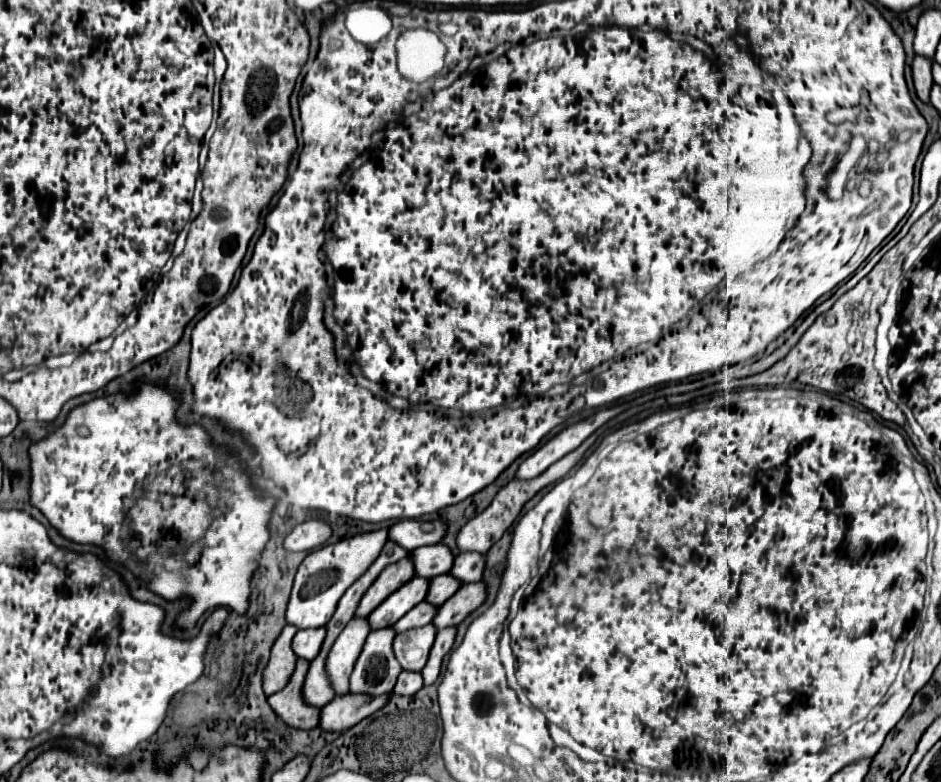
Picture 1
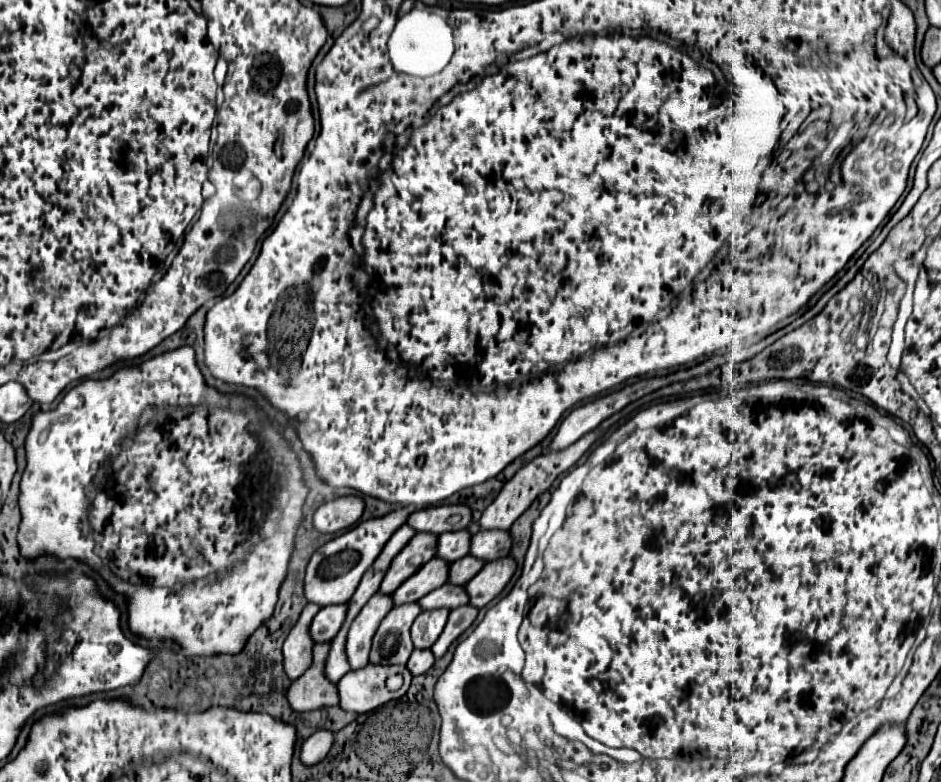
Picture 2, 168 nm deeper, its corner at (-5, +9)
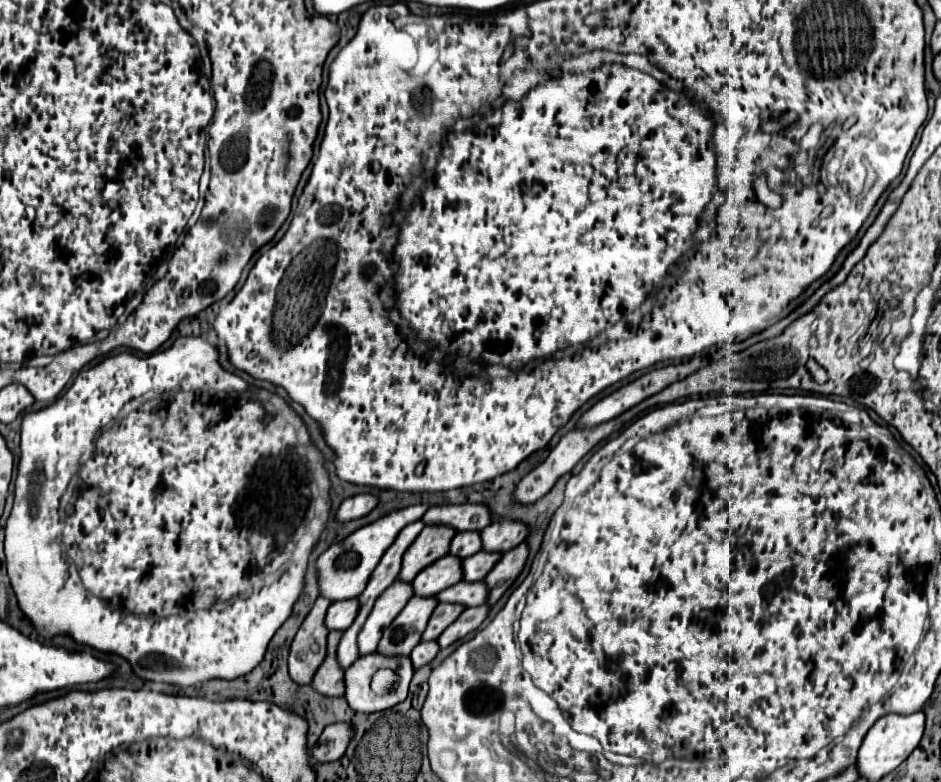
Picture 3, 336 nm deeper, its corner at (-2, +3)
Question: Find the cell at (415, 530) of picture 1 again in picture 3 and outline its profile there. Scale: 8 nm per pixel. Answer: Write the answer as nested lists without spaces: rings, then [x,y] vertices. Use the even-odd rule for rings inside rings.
[[[459,504],[459,506],[431,506],[423,514],[425,526],[449,526],[457,532],[483,530],[491,524],[491,512],[483,504]]]

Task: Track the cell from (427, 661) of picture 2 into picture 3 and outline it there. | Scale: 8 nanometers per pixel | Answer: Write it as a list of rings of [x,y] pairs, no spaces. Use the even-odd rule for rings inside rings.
[[[433,640],[433,642],[419,642],[419,644],[413,648],[413,652],[411,652],[413,668],[419,670],[421,666],[429,664],[429,662],[435,658],[437,652],[439,652],[439,646],[437,646],[435,640]]]

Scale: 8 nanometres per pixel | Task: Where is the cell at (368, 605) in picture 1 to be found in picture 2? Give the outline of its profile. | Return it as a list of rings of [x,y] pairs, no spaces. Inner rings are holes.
[[[416,534],[392,560],[392,566],[382,580],[380,592],[392,594],[402,582],[406,582],[414,572],[418,572],[420,566],[424,566],[428,560],[436,556],[436,546],[438,546],[436,534]]]

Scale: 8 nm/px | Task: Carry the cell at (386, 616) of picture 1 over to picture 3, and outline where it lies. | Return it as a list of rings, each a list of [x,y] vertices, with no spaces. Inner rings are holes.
[[[447,554],[433,562],[431,566],[427,566],[425,570],[421,570],[411,582],[411,586],[415,596],[435,596],[439,590],[445,590],[447,586],[461,582],[461,578],[463,578],[461,560]]]

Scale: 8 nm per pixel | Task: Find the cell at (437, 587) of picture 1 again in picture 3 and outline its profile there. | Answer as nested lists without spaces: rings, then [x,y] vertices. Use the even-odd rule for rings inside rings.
[[[477,552],[475,556],[465,558],[463,560],[463,580],[465,582],[483,580],[499,558],[501,558],[501,554],[489,554],[489,552]]]

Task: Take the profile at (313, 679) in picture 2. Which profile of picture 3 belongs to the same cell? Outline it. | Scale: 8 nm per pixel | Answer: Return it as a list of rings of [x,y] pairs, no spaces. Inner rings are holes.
[[[329,632],[327,636],[327,656],[319,670],[313,676],[311,686],[323,694],[323,696],[343,696],[343,672],[339,672],[339,666],[335,664],[335,648],[339,642],[341,632]]]

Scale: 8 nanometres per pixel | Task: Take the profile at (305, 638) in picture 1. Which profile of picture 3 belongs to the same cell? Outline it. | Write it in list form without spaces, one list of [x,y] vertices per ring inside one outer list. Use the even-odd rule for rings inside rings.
[[[357,600],[333,602],[329,606],[329,610],[327,610],[327,616],[325,616],[327,630],[347,630],[355,620],[355,612],[357,610],[359,610],[359,602]]]

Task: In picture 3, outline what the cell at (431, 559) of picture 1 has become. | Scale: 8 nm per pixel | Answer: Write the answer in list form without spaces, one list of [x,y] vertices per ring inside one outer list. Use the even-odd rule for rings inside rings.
[[[457,532],[457,536],[451,540],[451,546],[449,546],[449,554],[461,560],[477,554],[479,550],[481,550],[481,540],[477,532]]]

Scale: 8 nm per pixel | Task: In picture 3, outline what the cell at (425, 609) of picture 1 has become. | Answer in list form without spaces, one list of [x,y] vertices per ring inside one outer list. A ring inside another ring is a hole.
[[[459,582],[455,586],[445,588],[443,592],[439,592],[435,598],[439,602],[449,602],[449,604],[463,604],[463,606],[481,606],[487,600],[487,588],[483,582],[475,582],[475,584],[465,584]]]

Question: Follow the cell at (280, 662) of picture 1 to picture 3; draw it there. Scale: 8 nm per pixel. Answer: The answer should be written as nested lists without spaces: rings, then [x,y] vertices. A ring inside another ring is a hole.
[[[319,596],[291,642],[289,674],[291,674],[291,680],[301,686],[313,680],[319,668],[319,662],[323,662],[325,658],[327,628],[323,620],[325,620],[325,612],[329,604],[331,604],[329,600],[323,600]]]

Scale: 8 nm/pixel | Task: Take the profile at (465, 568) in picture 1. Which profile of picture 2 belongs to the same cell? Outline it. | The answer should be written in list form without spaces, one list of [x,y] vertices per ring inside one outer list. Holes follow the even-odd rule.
[[[480,530],[476,536],[472,536],[470,554],[484,562],[490,562],[508,556],[510,548],[512,548],[510,530]]]

